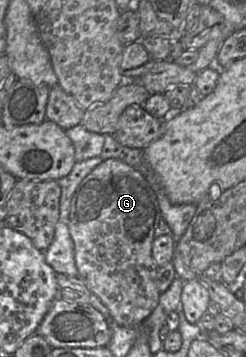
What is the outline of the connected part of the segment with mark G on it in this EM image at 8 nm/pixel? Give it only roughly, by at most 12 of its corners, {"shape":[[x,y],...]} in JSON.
{"shape":[[109,158],[79,184],[76,267],[117,324],[159,304],[147,177]]}

